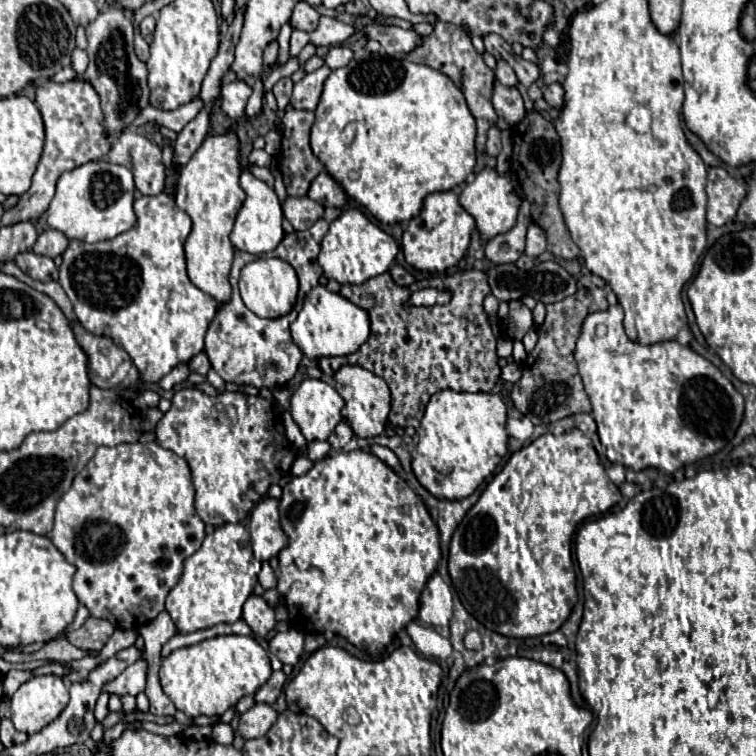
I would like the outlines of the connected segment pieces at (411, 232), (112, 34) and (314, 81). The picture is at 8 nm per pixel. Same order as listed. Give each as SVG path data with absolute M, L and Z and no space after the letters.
M455 191L431 193L423 203L421 213L409 221L403 233L405 261L419 271L445 271L457 265L465 255L473 229L475 219L459 205L459 195Z
M113 3L85 27L85 33L89 41L89 67L85 71L85 79L101 97L101 109L105 109L105 127L109 133L119 135L125 127L131 127L137 113L149 105L147 67L135 57L133 51L133 19L121 5Z
M323 65L321 69L307 73L299 83L295 83L293 87L293 95L291 95L291 105L295 109L305 109L305 111L315 111L319 97L321 97L321 89L323 89L323 81L327 79L327 75L331 73L331 69L327 65Z

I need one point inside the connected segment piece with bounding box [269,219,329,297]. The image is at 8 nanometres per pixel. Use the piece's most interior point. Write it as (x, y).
(300, 249)

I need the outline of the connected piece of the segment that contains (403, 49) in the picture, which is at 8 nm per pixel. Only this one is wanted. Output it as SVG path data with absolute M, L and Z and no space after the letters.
M369 25L365 33L369 39L377 39L389 55L407 55L421 45L421 35L417 35L415 31L405 31L401 27Z

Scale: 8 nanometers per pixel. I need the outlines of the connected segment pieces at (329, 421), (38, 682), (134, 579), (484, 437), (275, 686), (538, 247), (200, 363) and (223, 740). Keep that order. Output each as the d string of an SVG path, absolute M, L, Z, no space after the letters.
M303 379L291 395L291 415L307 441L325 441L343 419L343 397L321 379Z
M39 675L23 683L11 697L11 719L17 731L37 733L69 703L69 687L57 675Z
M123 443L117 447L97 449L93 461L89 461L89 465L81 473L77 473L71 489L59 499L57 509L55 509L55 525L51 531L51 541L65 555L65 559L77 567L77 573L73 579L73 591L75 591L77 599L89 609L89 613L93 617L107 619L117 629L139 629L145 623L153 621L161 611L165 611L165 597L175 587L177 579L181 577L185 559L191 557L201 547L203 539L205 539L205 523L199 519L199 515L195 511L195 487L191 481L191 469L185 459L177 457L173 451L163 449L159 443Z
M443 389L427 403L421 427L417 431L417 449L411 453L411 467L417 481L437 499L465 499L469 497L489 475L495 473L501 459L507 455L506 405L495 393L457 393Z
M273 671L269 681L255 693L255 701L259 703L275 703L275 699L281 695L285 685L285 673L283 671Z
M531 223L531 225L529 225L529 231L527 231L527 249L525 249L525 253L535 259L535 257L539 257L543 251L545 251L545 233L541 231L539 225Z
M199 353L197 357L193 357L193 361L189 363L189 367L191 367L191 371L195 371L199 375L207 375L207 371L211 369L211 363L209 363L209 359L207 359L205 353Z
M217 723L213 727L213 739L221 745L231 745L233 743L233 729L229 723Z

